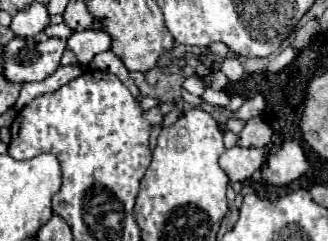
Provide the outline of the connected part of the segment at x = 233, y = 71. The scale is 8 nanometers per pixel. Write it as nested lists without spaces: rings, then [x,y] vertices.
[[[232,56],[232,58],[224,60],[220,70],[222,70],[222,72],[228,76],[228,80],[232,80],[232,82],[238,82],[238,80],[242,78],[242,74],[244,74],[244,70],[242,70],[242,64],[240,64],[240,60],[238,60],[236,56]]]

